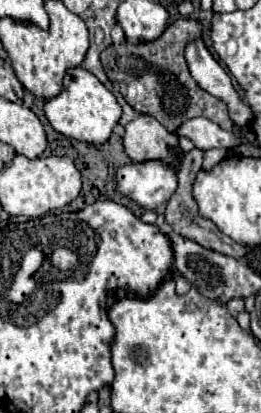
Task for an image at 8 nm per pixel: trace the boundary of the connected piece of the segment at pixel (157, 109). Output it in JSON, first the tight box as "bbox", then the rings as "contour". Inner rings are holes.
{"bbox":[100,18,234,132],"contour":[[[178,18],[174,20],[160,38],[146,44],[112,44],[100,54],[100,62],[106,70],[106,76],[110,82],[118,82],[122,96],[128,100],[128,104],[140,112],[154,116],[168,132],[176,132],[186,120],[196,116],[206,116],[208,120],[216,122],[224,130],[234,130],[234,122],[228,116],[228,108],[222,100],[214,98],[206,90],[202,90],[194,78],[190,76],[184,48],[194,38],[202,38],[202,24],[192,18]],[[130,86],[142,86],[142,98],[132,96]]]}

